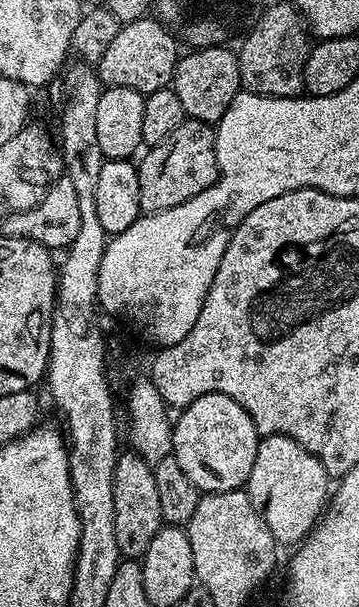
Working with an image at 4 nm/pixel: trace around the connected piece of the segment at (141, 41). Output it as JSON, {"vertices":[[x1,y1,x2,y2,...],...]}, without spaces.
{"vertices":[[154,17,119,26,116,38,109,43,108,49,104,49,104,57,96,65,99,81,106,87,139,91,143,97,156,93,156,89,171,86,180,50,177,41,170,36,170,30,167,24]]}

